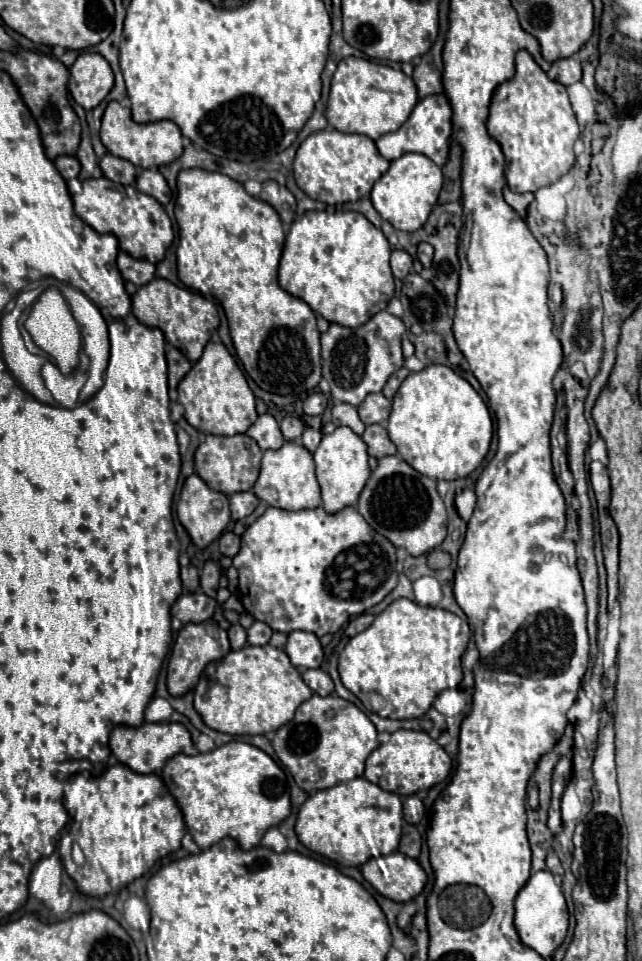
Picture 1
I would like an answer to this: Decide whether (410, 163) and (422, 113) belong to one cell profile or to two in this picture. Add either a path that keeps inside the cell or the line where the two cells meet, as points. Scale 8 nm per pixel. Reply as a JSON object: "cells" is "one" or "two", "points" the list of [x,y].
{"cells":"two","points":[[390,161],[401,158],[403,154],[414,152],[428,156],[437,166],[442,167]]}

